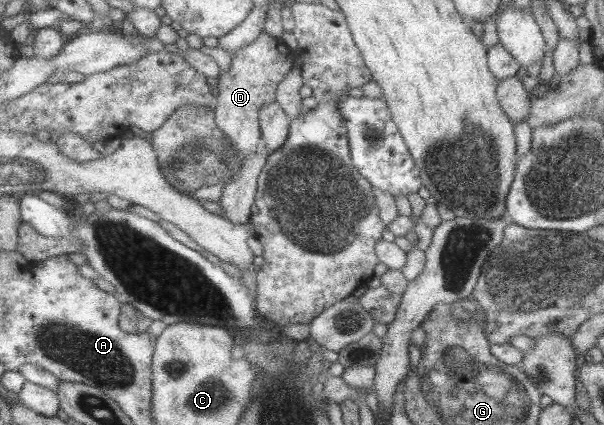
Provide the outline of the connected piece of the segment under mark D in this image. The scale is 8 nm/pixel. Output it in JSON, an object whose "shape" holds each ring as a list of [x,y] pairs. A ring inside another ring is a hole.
{"shape":[[[265,31],[261,34],[254,43],[242,47],[232,55],[231,68],[221,71],[218,77],[216,121],[234,144],[240,157],[245,158],[254,155],[258,143],[263,140],[260,111],[265,105],[277,101],[277,89],[294,69],[297,56],[282,38],[272,37]]]}

